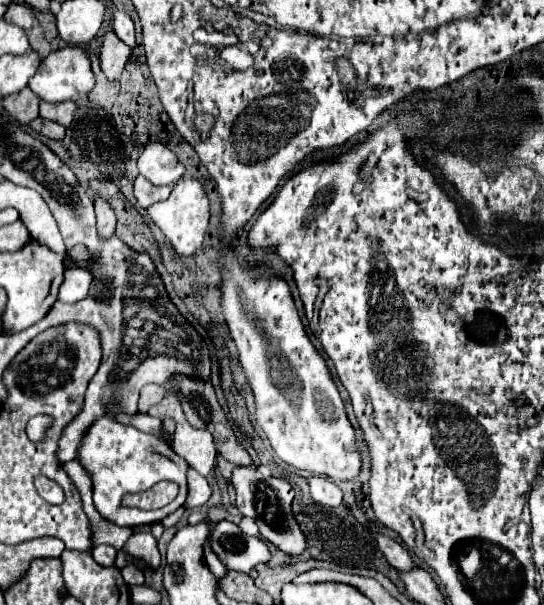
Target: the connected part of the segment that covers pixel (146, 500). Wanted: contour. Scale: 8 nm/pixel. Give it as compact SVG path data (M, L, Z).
M164 480L164 482L154 484L150 490L144 490L138 494L126 494L122 504L124 506L136 506L142 510L154 510L154 508L166 506L176 496L178 496L178 484Z

